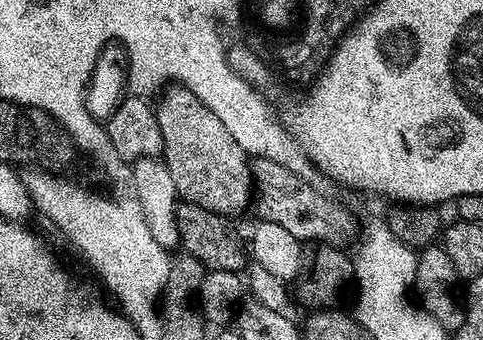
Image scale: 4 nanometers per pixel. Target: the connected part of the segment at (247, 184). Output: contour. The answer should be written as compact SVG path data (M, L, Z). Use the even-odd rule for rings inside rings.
M170 84L161 91L162 99L156 102L154 115L160 124L162 137L162 153L168 172L172 174L172 184L176 184L176 192L183 202L191 202L200 208L208 208L223 216L238 214L246 205L251 205L254 180L250 176L250 162L244 148L236 140L232 140L232 132L224 128L210 109L202 103L188 88Z

